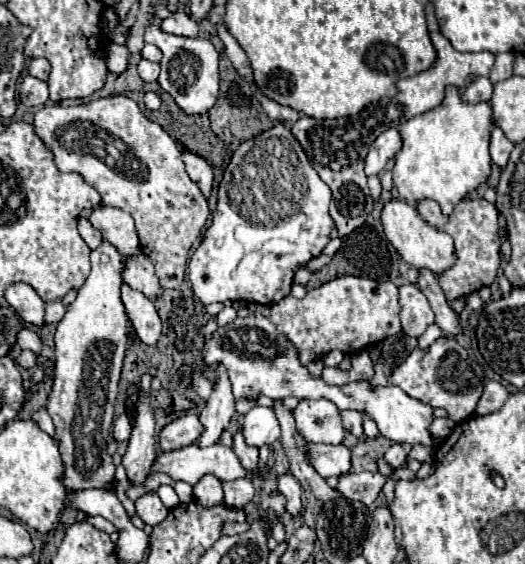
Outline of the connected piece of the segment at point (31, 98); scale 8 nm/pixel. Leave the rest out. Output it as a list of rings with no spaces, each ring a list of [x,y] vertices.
[[[24,76],[18,88],[20,94],[20,102],[32,108],[44,106],[48,102],[48,84],[44,80],[38,80],[34,76]]]

